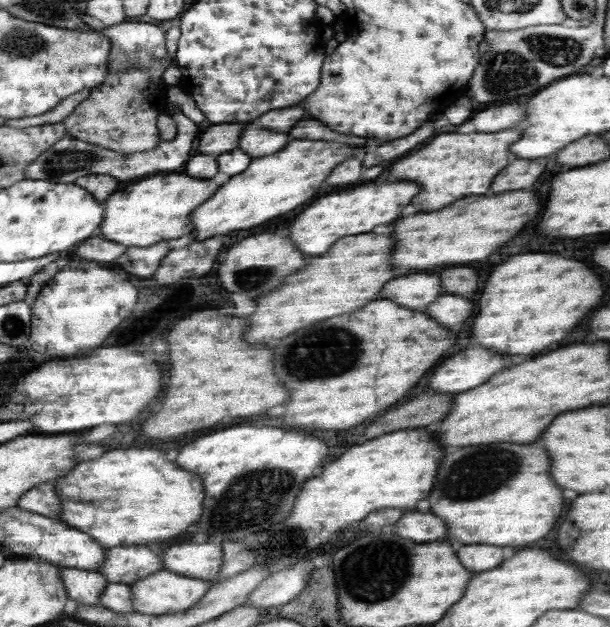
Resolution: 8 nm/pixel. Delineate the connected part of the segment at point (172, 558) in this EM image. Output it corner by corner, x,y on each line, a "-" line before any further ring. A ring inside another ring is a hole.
215,543
172,544
160,551
165,568
194,579
216,580
222,565
222,548

